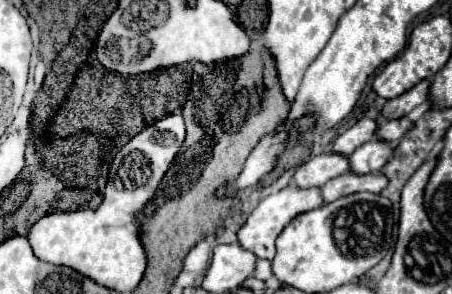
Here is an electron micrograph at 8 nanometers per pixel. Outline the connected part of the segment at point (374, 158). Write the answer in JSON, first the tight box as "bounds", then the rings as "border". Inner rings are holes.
{"bounds":[351,139,393,175],"border":[[[371,139],[351,153],[351,171],[359,175],[381,171],[393,159],[393,147],[383,139]]]}

